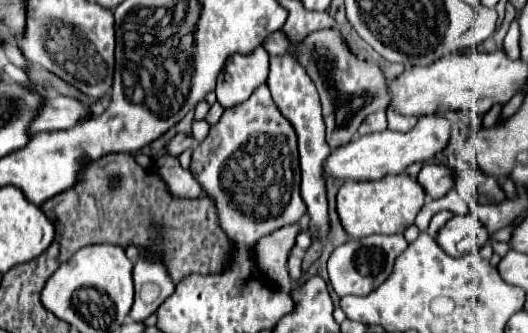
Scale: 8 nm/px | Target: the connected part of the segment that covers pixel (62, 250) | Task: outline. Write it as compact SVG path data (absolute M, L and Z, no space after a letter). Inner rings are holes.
M107 154L101 160L89 162L83 172L79 172L79 178L75 186L67 188L59 196L53 196L47 200L41 208L45 212L51 212L55 220L61 226L61 240L59 240L59 258L57 262L65 262L71 254L75 254L79 248L87 244L115 244L121 248L127 248L129 244L133 246L145 246L153 248L163 256L169 274L175 282L189 274L221 274L229 266L229 258L233 256L235 244L227 240L229 236L221 230L219 226L219 216L217 216L217 206L211 196L201 196L201 198L177 198L169 192L167 184L157 172L147 172L141 168L131 154ZM109 176L121 176L119 188L109 190Z

